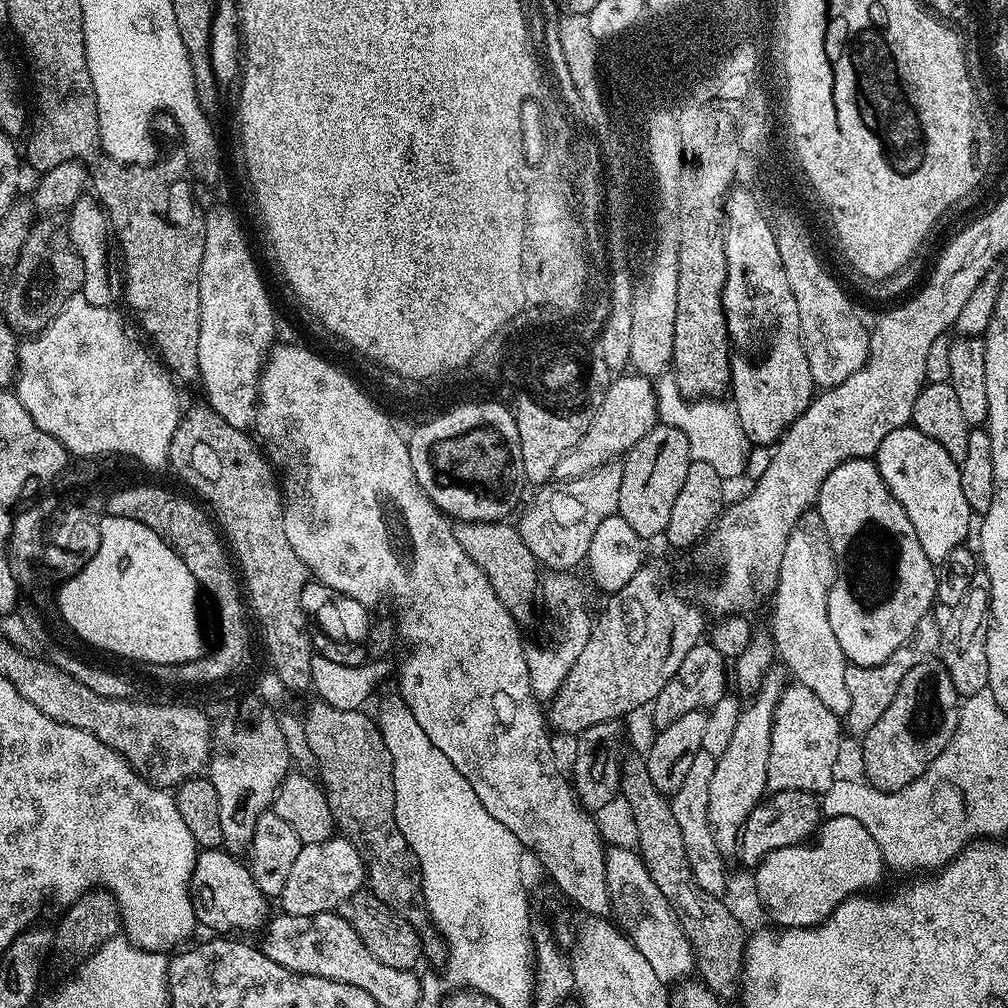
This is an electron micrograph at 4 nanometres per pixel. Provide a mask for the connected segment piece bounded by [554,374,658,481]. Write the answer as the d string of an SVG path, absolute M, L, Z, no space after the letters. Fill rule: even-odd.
M617 375L609 383L608 391L605 392L602 404L598 406L586 434L565 454L562 462L554 466L554 477L557 481L578 479L579 476L585 476L596 468L623 457L649 430L656 427L658 419L655 383L643 375L628 375Z

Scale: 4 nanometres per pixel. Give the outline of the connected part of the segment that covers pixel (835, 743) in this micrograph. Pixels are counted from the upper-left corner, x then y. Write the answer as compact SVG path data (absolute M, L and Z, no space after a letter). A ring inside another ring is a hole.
M789 683L778 698L778 706L772 715L768 788L783 789L789 782L799 781L796 779L800 772L796 768L812 768L811 791L822 794L830 790L832 781L838 776L836 759L840 756L840 728L842 732L841 717L826 710L826 706L822 706L822 701L809 688Z

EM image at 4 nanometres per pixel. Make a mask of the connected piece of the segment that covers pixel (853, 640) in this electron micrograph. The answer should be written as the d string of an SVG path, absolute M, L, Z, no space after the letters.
M875 459L847 460L830 470L816 496L814 508L820 513L822 526L826 526L836 559L836 577L828 595L828 613L834 638L838 638L838 646L842 646L842 654L849 664L878 666L916 633L918 622L925 620L931 613L928 611L932 604L937 603L937 565L926 558L918 542L918 534L914 534L914 526L910 526L910 518L906 518L906 510L902 510L894 494L890 494L876 468Z

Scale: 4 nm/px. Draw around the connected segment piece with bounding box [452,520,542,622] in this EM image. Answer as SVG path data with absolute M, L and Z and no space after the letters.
M462 520L452 524L452 533L454 538L458 538L458 546L462 546L462 550L470 554L478 570L486 574L490 586L494 586L494 594L498 594L498 602L502 602L502 606L506 606L506 610L518 622L530 619L532 607L538 604L538 593L542 588L542 572L535 555L520 537L517 525L503 520L494 522Z

